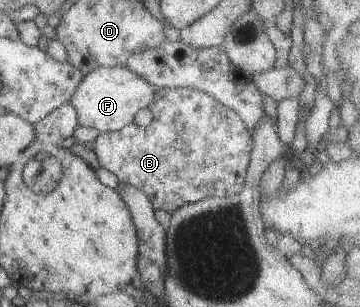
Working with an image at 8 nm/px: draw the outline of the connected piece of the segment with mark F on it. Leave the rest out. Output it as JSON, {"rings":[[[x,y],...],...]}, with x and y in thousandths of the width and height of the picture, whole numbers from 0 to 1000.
{"rings":[[[347,215],[272,218],[228,244],[189,336],[211,362],[217,407],[267,420],[275,433],[328,427],[333,414],[369,397],[383,358],[411,349],[431,296],[425,277],[356,231]]]}

